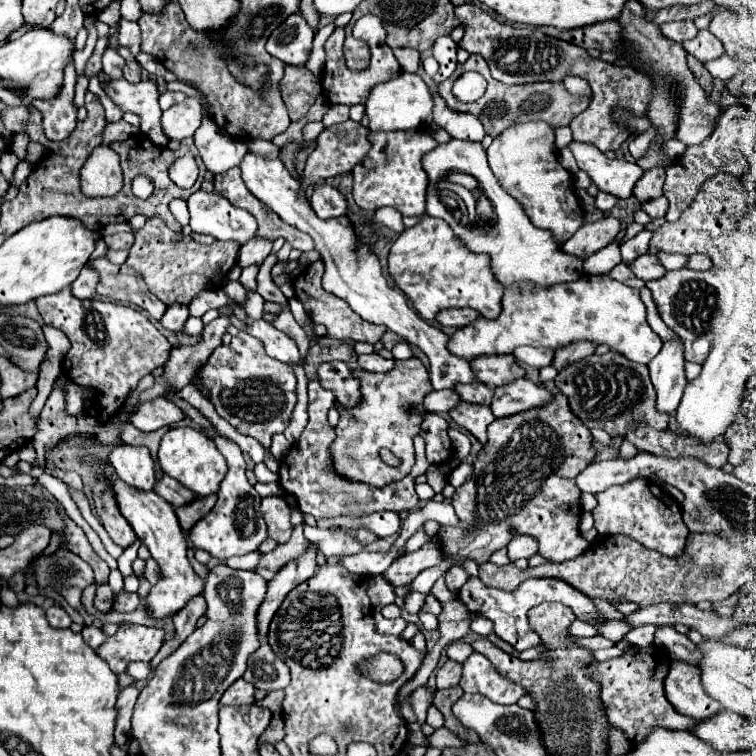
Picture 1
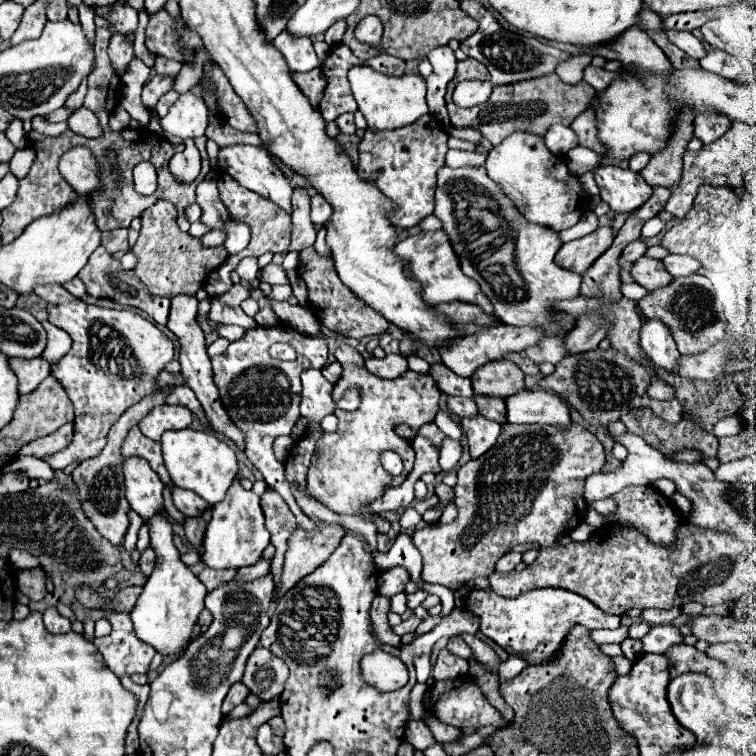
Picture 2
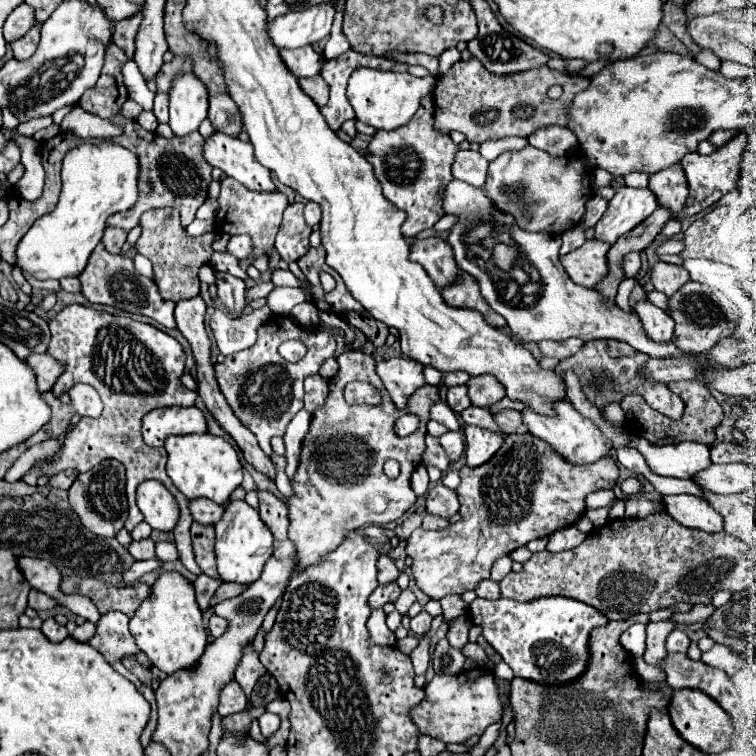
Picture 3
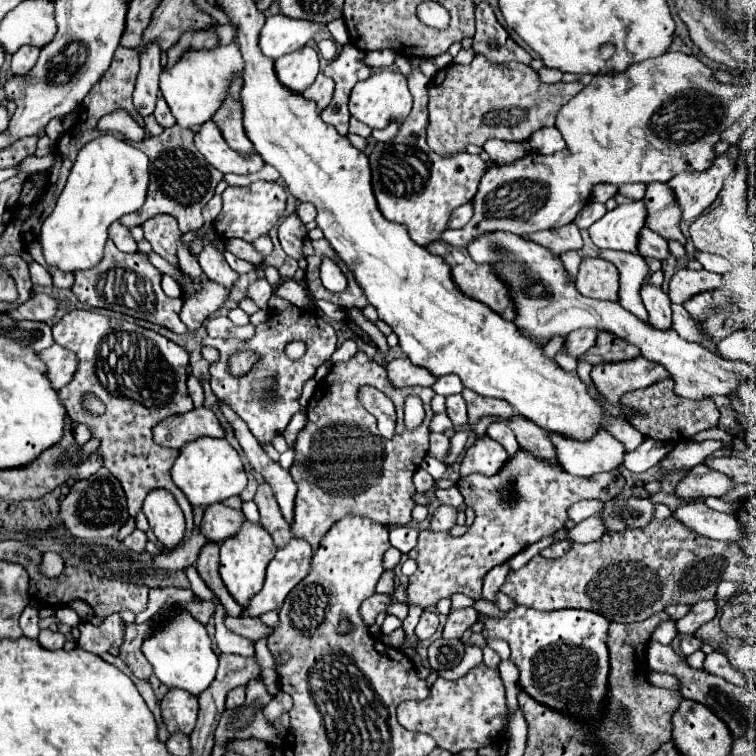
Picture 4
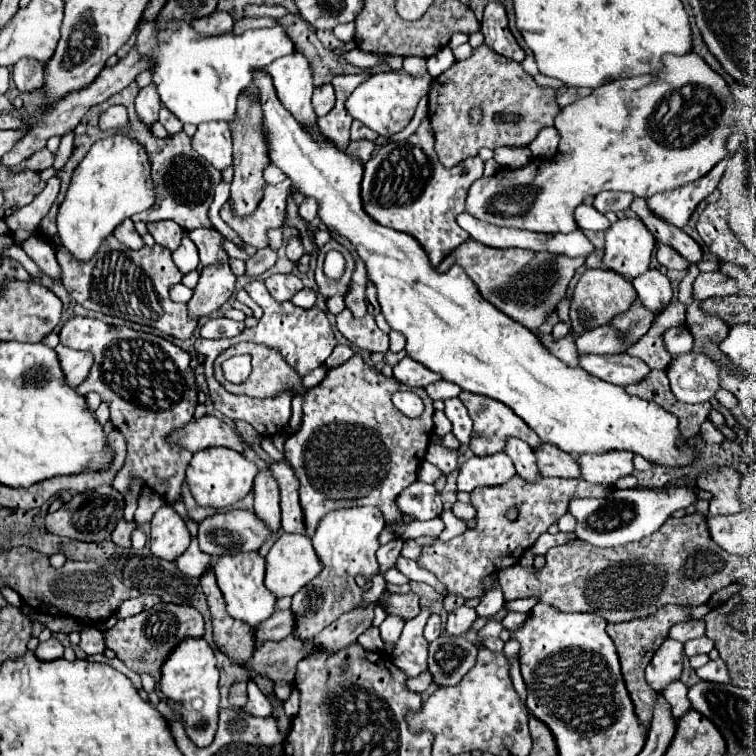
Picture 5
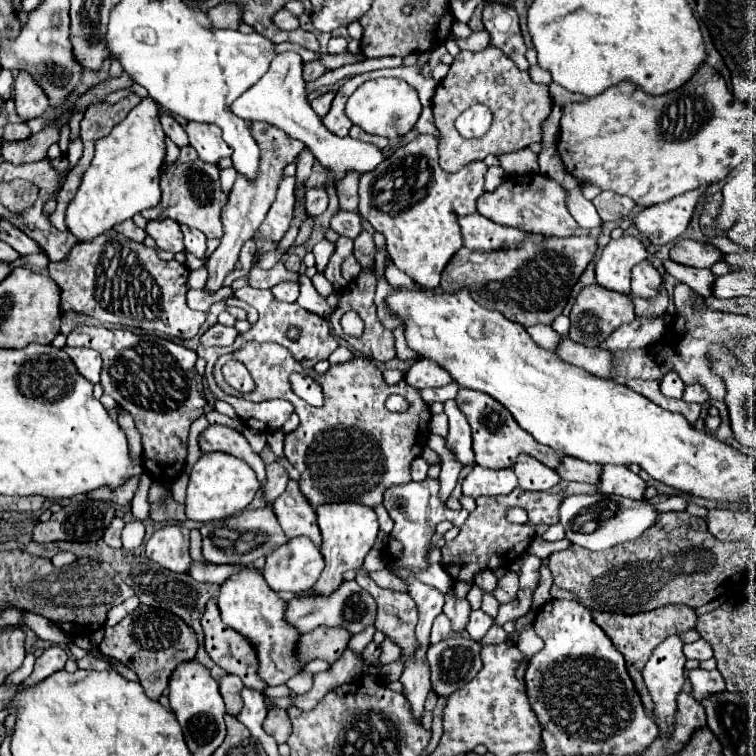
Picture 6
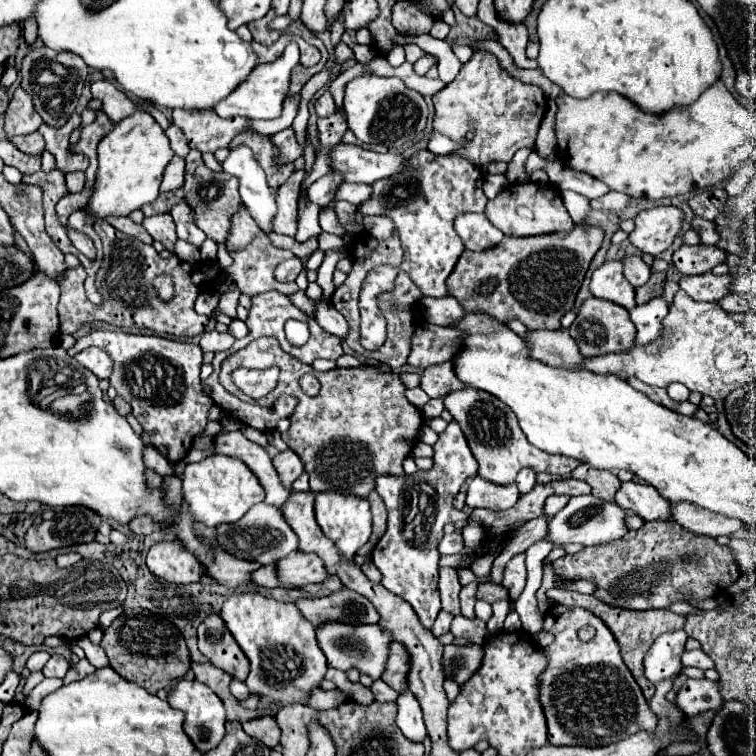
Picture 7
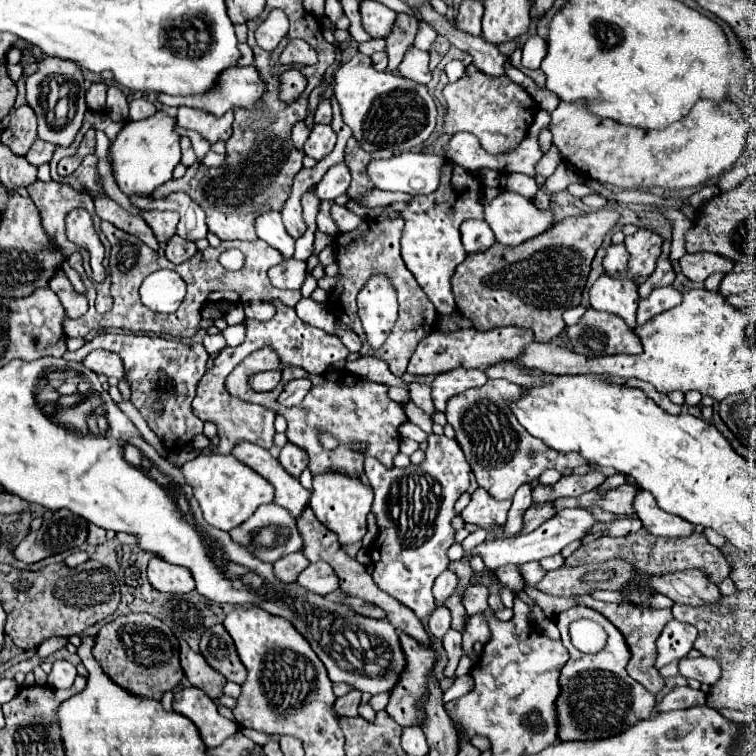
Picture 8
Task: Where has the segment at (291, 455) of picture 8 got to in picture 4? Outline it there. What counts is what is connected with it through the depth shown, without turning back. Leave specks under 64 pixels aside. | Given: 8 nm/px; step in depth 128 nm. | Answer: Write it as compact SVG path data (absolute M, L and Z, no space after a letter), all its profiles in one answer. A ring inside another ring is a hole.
M262 482L258 486L254 502L256 502L258 510L260 510L260 522L270 532L274 544L276 546L284 546L290 540L290 536L292 536L290 534L290 526L284 520L280 508L278 508L278 502L274 498L274 492L272 492L272 488L266 482Z

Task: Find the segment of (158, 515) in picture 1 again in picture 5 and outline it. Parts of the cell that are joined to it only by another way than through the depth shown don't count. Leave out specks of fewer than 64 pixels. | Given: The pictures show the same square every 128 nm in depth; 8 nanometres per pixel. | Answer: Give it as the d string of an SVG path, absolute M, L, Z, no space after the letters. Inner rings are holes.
M188 638L180 642L168 660L162 666L160 690L168 700L180 702L182 706L182 724L186 736L198 746L210 746L218 730L218 712L220 712L220 692L218 692L218 670L212 648L202 638Z

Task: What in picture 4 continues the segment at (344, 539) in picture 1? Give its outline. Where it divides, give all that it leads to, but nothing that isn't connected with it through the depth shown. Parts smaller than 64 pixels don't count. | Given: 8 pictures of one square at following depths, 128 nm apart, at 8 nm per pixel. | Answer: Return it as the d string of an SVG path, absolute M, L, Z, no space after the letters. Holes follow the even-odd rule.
M290 306L290 308L284 308L284 310L270 310L268 312L268 320L260 326L256 326L256 332L250 340L218 340L218 338L210 338L210 336L204 336L202 338L202 344L204 346L212 346L218 350L220 358L210 364L210 386L212 386L212 392L214 396L226 404L228 408L232 408L250 428L250 432L260 440L260 442L270 442L274 436L282 434L290 422L290 418L300 410L300 404L298 404L298 398L300 398L300 392L302 392L302 386L306 380L310 380L314 374L316 374L316 368L324 362L330 360L332 352L336 350L336 332L334 328L330 326L330 322L326 322L316 310L302 310L302 308L296 308L296 306ZM294 340L300 340L306 344L306 352L300 360L290 360L284 352L286 344L294 342ZM238 350L252 350L256 354L260 354L260 360L254 364L254 368L242 376L242 378L232 378L226 368L228 368L228 356L238 352Z

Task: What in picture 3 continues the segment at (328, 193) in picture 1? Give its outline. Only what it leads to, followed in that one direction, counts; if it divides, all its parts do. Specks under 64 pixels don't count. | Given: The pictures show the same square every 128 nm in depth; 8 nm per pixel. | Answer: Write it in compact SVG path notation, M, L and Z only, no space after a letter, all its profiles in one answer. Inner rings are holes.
M306 202L304 218L306 218L306 224L308 224L308 226L316 226L316 224L320 222L320 208L318 208L318 204Z

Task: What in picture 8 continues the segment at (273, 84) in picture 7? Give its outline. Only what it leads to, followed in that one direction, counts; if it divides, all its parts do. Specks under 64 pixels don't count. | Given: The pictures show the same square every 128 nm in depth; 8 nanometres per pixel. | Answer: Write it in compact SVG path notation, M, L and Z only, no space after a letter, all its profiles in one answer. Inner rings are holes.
M234 66L222 72L218 84L210 92L202 96L158 96L158 102L164 106L190 106L212 112L214 116L222 116L234 108L252 108L260 102L266 92L266 84L262 82L258 70L254 66Z

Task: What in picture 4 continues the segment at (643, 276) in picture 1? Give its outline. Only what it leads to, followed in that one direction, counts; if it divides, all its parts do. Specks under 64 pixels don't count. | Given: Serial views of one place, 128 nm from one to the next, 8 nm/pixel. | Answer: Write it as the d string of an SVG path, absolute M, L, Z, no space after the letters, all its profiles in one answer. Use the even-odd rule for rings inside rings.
M678 270L670 280L670 300L676 304L684 304L690 300L690 296L696 296L700 292L716 290L724 284L720 274L708 272L708 270Z

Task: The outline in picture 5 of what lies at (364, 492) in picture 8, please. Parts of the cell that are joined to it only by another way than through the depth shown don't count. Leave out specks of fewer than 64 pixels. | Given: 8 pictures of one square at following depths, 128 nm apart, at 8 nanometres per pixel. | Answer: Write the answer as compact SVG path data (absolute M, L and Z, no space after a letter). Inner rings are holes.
M374 506L334 510L320 520L312 536L312 546L320 556L320 560L324 562L324 570L292 598L292 612L298 622L296 636L300 638L316 636L324 626L328 626L340 614L352 610L360 602L364 586L362 584L358 586L356 576L360 574L360 578L370 580L372 576L378 574L376 550L380 546L378 534L382 532L384 526L386 526L384 516Z

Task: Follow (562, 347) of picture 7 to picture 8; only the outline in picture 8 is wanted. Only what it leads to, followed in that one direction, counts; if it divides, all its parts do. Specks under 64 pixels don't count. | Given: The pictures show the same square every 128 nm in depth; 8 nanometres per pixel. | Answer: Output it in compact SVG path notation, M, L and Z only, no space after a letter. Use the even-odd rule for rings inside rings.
M514 326L494 328L490 332L480 332L480 330L474 330L474 328L458 330L458 332L436 330L418 344L416 352L410 358L408 374L438 376L440 372L450 372L454 368L480 368L480 370L486 370L492 364L518 358L522 354L524 346L532 344L532 342L534 342L534 336L532 336L530 330L514 328Z

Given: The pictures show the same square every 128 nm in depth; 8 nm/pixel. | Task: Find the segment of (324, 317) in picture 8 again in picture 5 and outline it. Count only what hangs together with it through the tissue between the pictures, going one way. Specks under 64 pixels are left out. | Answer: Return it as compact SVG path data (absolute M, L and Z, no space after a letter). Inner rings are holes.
M272 274L264 284L274 300L290 300L298 290L304 288L302 280L294 274Z

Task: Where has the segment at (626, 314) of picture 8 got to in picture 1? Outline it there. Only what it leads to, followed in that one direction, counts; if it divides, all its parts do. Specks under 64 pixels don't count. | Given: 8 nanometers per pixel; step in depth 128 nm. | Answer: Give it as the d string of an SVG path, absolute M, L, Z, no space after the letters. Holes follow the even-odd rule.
M572 142L568 148L574 152L578 166L590 176L592 184L596 184L598 190L620 200L634 196L634 184L644 174L644 170L636 162L616 158L612 160L604 152L598 152L598 148L594 148L592 144Z

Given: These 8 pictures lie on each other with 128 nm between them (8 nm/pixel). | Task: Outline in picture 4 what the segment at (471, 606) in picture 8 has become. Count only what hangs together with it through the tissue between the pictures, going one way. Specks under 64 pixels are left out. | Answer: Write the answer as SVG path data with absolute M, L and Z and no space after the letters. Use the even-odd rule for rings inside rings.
M670 516L666 520L652 520L642 530L604 534L600 540L590 544L572 544L564 556L554 560L534 556L524 568L510 570L502 592L514 598L520 606L530 606L536 610L582 608L598 612L612 622L630 624L646 620L670 604L692 606L700 600L710 600L714 598L722 580L746 580L746 554L740 550L740 546L704 538L696 532L690 532L690 528L686 528L678 518Z

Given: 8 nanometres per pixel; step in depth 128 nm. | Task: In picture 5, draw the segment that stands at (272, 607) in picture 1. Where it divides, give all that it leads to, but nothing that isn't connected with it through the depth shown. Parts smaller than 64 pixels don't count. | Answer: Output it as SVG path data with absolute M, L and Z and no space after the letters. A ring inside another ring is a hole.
M240 342L240 344L230 346L214 362L214 378L224 388L228 388L228 392L232 392L232 394L246 394L246 396L254 396L254 398L272 398L272 396L288 392L288 390L292 390L294 394L302 394L302 398L304 398L302 426L296 434L292 434L286 440L284 456L286 456L288 464L292 466L296 478L300 480L300 504L302 504L302 510L306 516L306 534L308 536L314 534L318 522L324 518L326 512L332 512L338 508L352 508L352 506L370 506L372 504L382 510L388 524L396 524L402 518L402 514L398 512L398 506L396 506L396 498L404 488L408 488L412 482L416 482L416 470L426 456L426 448L428 448L428 442L432 436L434 408L432 408L432 400L426 396L426 390L424 388L412 390L422 398L424 412L418 418L408 418L402 412L398 412L390 400L394 392L406 390L406 386L398 384L398 380L394 380L394 378L382 376L382 372L368 366L360 354L354 354L348 362L344 362L338 368L330 368L328 374L324 376L324 380L314 388L306 388L302 384L302 378L296 374L298 372L294 372L294 368L290 368L290 364L286 364L286 360L282 358L282 354L278 350L264 346L264 344L252 344L252 342ZM236 354L248 354L252 358L252 374L248 376L248 380L244 384L232 384L232 382L224 380L224 374L222 374L222 362Z

